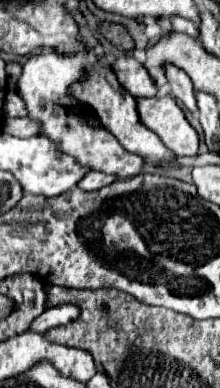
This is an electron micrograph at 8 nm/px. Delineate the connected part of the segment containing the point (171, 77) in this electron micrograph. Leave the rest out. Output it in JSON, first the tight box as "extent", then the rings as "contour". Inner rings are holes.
{"extent":[166,68,198,112],"contour":[[[166,68],[166,76],[168,76],[168,84],[172,88],[172,94],[178,100],[182,100],[182,104],[190,112],[196,112],[198,110],[198,106],[196,106],[196,94],[194,94],[194,88],[190,84],[190,78],[180,68]]]}

